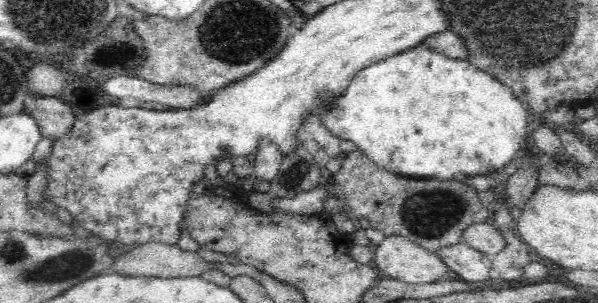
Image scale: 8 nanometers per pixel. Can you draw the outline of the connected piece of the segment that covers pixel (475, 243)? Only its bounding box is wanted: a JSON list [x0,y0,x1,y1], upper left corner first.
[462,222,507,255]

